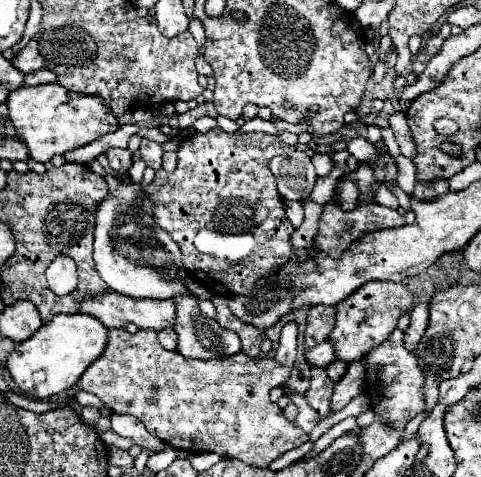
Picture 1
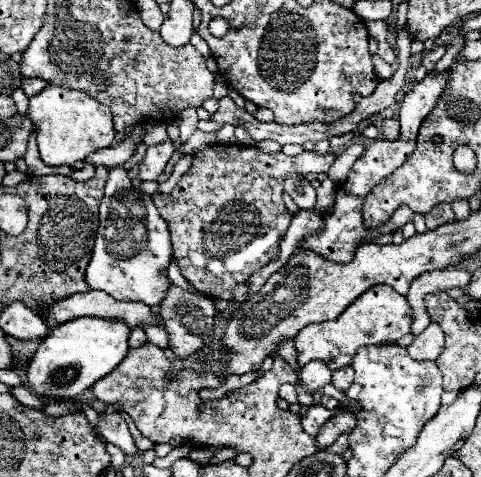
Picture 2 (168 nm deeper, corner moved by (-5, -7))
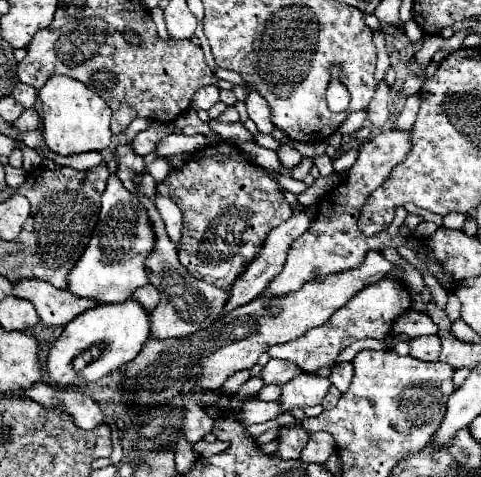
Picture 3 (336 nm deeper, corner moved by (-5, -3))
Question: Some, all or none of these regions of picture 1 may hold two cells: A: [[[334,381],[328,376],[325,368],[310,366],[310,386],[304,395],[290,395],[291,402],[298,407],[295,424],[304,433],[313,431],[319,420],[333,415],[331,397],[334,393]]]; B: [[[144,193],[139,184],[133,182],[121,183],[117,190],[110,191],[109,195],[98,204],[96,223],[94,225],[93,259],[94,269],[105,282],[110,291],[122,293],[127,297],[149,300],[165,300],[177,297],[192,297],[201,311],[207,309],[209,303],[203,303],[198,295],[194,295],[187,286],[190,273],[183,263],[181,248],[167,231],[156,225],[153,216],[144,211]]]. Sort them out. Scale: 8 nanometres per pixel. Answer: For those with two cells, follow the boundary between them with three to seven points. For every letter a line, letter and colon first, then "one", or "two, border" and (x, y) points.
A: two, border (304, 395), (304, 399), (313, 409), (318, 420)
B: one

